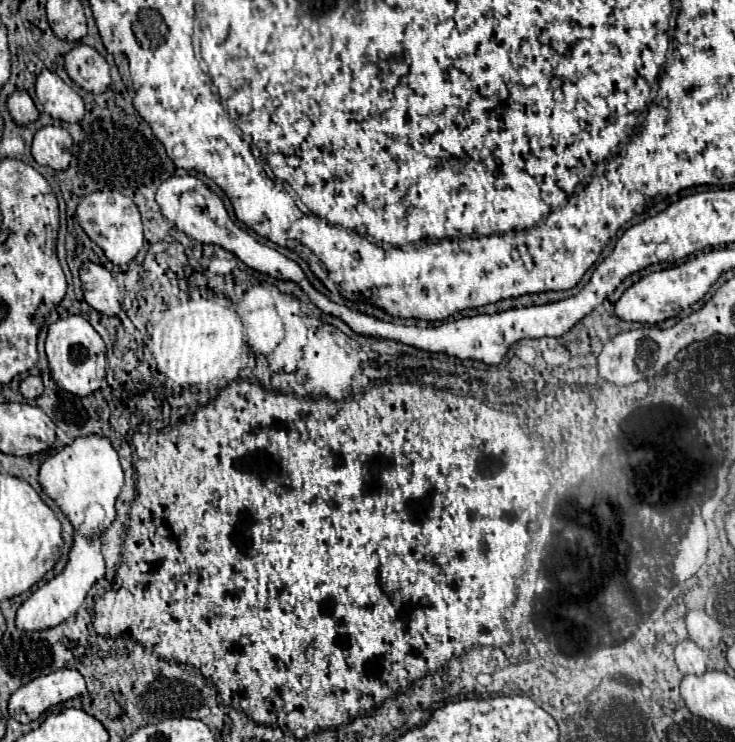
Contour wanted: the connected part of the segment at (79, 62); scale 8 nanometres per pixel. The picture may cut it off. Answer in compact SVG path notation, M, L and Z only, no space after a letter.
M80 44L66 54L66 72L80 88L100 94L110 86L110 66L92 46Z

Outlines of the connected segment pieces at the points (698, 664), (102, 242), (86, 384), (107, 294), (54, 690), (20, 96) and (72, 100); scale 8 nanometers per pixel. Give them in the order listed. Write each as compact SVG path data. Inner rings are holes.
M682 640L676 646L676 664L682 674L704 674L706 650L696 646L692 640Z
M116 190L86 194L78 204L76 218L78 218L78 224L82 226L82 230L88 234L88 238L104 250L106 258L112 264L120 266L120 264L132 262L144 244L142 222L140 222L140 212L138 212L136 204L128 196L124 196Z
M68 316L52 322L46 336L46 355L50 362L50 374L60 390L76 396L88 396L98 388L106 388L106 344L86 318Z
M84 262L80 266L80 280L84 300L100 314L114 316L120 312L122 306L122 290L118 288L112 274L94 262Z
M56 670L46 676L20 686L8 702L10 718L20 724L38 720L50 706L80 696L86 690L86 682L78 670Z
M18 90L8 98L8 110L14 116L14 122L20 126L26 126L38 118L38 110L24 90Z
M42 70L36 78L36 96L44 112L62 122L80 122L84 116L82 98L56 74Z

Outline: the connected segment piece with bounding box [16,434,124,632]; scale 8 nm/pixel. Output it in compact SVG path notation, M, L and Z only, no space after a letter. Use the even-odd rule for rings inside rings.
M90 434L80 436L72 444L64 446L54 456L46 458L40 466L40 486L56 500L62 512L74 526L74 546L70 552L68 566L62 574L54 576L42 588L38 588L18 610L16 626L20 630L46 630L62 624L78 612L90 588L104 578L102 558L102 534L114 522L114 502L124 486L124 472L118 460L118 452L112 448L106 436Z

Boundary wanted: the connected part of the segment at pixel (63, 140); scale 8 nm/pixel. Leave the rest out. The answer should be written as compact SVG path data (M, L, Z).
M44 126L34 134L32 156L40 166L66 170L70 164L72 138L62 126Z

